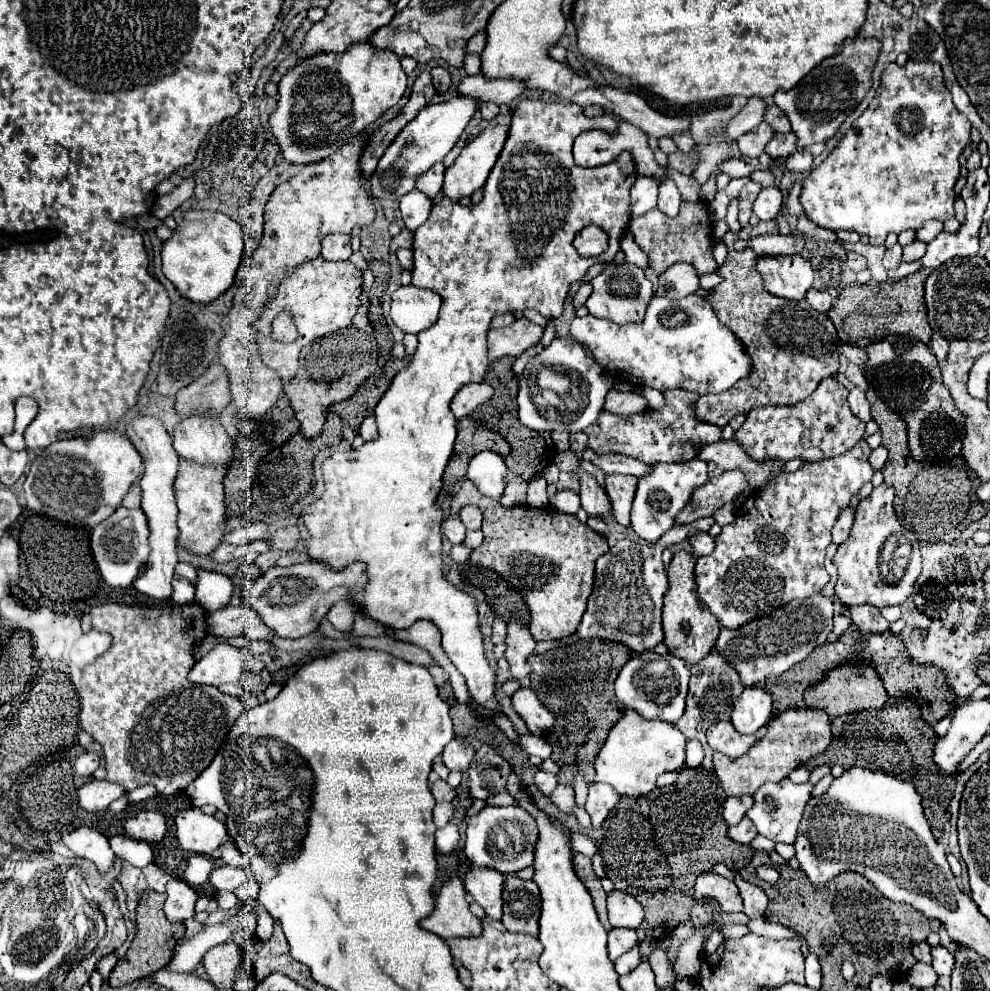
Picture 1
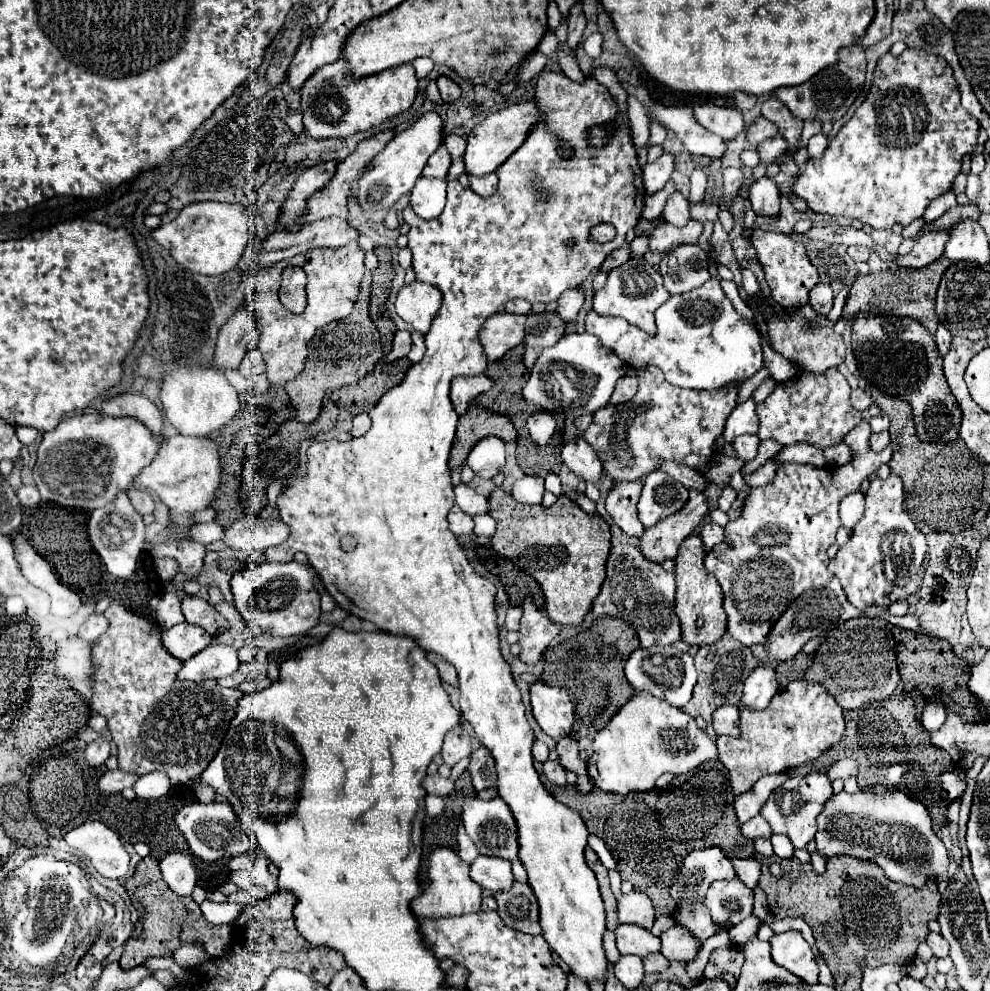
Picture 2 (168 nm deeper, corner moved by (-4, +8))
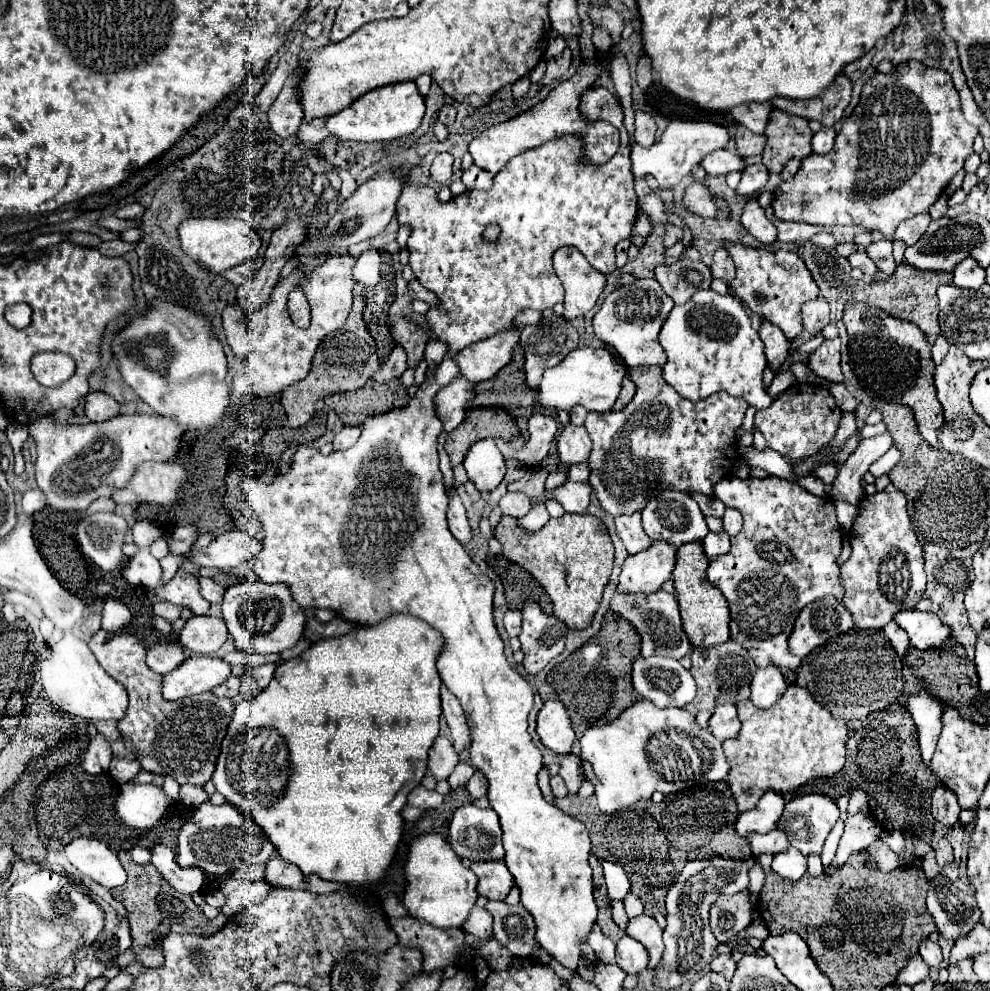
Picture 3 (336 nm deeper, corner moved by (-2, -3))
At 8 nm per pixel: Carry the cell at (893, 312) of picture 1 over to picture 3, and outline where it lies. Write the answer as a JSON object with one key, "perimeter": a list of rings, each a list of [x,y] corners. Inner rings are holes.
{"perimeter":[[[901,262],[901,264],[897,264],[897,268],[891,276],[887,276],[885,280],[879,280],[875,284],[863,286],[853,298],[855,298],[855,302],[863,302],[863,304],[885,310],[893,318],[901,318],[901,320],[917,324],[923,330],[923,334],[927,336],[927,340],[933,344],[935,338],[939,336],[939,324],[937,324],[939,308],[937,308],[935,290],[941,284],[951,284],[951,280],[953,280],[951,272],[921,272],[921,270],[909,268],[905,262]]]}

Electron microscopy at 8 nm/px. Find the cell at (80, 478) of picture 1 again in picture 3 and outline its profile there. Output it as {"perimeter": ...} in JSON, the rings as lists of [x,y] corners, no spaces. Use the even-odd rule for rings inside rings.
{"perimeter":[[[121,414],[101,424],[55,424],[51,418],[39,418],[29,426],[29,436],[37,444],[35,478],[37,486],[45,494],[45,502],[53,510],[61,512],[85,512],[97,498],[111,496],[115,490],[127,486],[127,480],[135,476],[135,468],[147,460],[167,462],[179,448],[181,432],[171,418],[149,414]]]}

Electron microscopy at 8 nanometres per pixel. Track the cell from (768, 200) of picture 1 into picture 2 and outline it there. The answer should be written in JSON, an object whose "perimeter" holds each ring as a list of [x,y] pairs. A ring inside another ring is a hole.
{"perimeter":[[[761,177],[749,189],[751,209],[755,215],[775,217],[779,213],[779,195],[779,187],[769,177]]]}

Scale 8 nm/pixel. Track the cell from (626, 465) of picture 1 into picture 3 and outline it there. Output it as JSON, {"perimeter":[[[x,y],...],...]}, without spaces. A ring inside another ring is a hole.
{"perimeter":[[[691,494],[691,498],[699,504],[699,508],[701,508],[701,512],[705,514],[705,516],[717,516],[717,518],[721,518],[723,516],[723,510],[725,510],[725,506],[723,506],[723,502],[721,500],[717,500],[715,496],[707,496],[707,494]]]}

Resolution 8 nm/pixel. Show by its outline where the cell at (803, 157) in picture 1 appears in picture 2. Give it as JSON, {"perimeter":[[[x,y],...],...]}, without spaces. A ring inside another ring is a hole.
{"perimeter":[[[817,133],[817,135],[813,135],[811,139],[809,139],[809,143],[807,143],[807,149],[809,149],[809,155],[811,157],[821,157],[823,155],[823,151],[827,149],[827,135],[823,135],[823,133]]]}

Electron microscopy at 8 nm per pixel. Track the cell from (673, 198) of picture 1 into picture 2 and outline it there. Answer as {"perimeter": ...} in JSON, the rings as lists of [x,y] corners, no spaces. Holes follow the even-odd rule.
{"perimeter":[[[673,193],[667,199],[665,211],[663,211],[663,219],[675,227],[685,227],[689,221],[689,201],[681,195],[681,193]]]}

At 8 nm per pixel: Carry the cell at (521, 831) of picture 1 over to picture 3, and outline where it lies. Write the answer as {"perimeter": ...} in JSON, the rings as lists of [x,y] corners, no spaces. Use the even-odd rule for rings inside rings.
{"perimeter":[[[473,804],[455,810],[449,826],[451,848],[471,862],[503,860],[501,824],[495,810],[481,810]]]}

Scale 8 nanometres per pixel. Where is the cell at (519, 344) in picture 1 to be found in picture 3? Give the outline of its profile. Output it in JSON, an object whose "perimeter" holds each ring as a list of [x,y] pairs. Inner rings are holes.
{"perimeter":[[[509,328],[503,332],[497,332],[495,336],[489,336],[487,340],[475,342],[467,346],[463,352],[455,356],[455,362],[461,368],[461,374],[477,384],[485,378],[493,378],[509,360],[513,346],[519,342],[519,330]]]}

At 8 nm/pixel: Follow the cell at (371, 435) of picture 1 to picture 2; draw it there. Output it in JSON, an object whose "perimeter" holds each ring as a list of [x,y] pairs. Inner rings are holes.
{"perimeter":[[[359,413],[359,415],[353,417],[353,427],[351,427],[349,435],[351,437],[361,437],[361,435],[365,435],[369,431],[369,427],[371,427],[369,415],[367,413]]]}

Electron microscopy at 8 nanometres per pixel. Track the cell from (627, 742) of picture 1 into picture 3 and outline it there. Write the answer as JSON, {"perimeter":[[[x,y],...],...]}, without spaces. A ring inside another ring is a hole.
{"perimeter":[[[639,700],[639,702],[635,702],[631,708],[627,708],[619,718],[615,718],[611,724],[607,724],[607,726],[601,726],[601,728],[589,728],[583,736],[581,736],[581,760],[583,760],[583,770],[585,770],[585,778],[587,780],[591,780],[593,782],[593,786],[595,786],[595,798],[597,798],[597,804],[599,804],[599,808],[601,808],[601,812],[607,812],[607,814],[611,814],[611,812],[615,812],[615,810],[621,810],[621,808],[627,808],[627,806],[631,806],[631,804],[635,804],[637,800],[649,800],[651,798],[651,794],[653,792],[661,792],[661,794],[671,794],[671,792],[679,792],[679,790],[685,790],[685,788],[689,788],[689,786],[693,786],[693,784],[701,784],[701,782],[717,782],[717,780],[725,780],[727,778],[727,770],[729,770],[729,764],[727,764],[727,760],[725,760],[725,756],[723,756],[723,750],[721,750],[721,742],[719,740],[715,740],[713,738],[713,734],[707,734],[709,730],[703,730],[703,728],[699,728],[697,726],[697,722],[695,722],[695,716],[689,716],[687,714],[687,710],[681,710],[681,708],[657,708],[657,706],[653,706],[649,700]],[[669,730],[679,730],[679,732],[685,732],[685,734],[689,734],[693,740],[701,740],[705,746],[709,746],[709,742],[711,742],[711,752],[705,752],[705,754],[711,754],[711,756],[689,756],[689,762],[685,762],[683,760],[683,756],[675,756],[673,754],[673,746],[669,746]],[[695,758],[695,762],[691,762]],[[697,764],[699,764],[699,768],[697,768]],[[713,764],[723,764],[721,768],[721,774],[717,774],[717,768],[713,768]],[[695,768],[697,768],[697,772],[695,772]]]}

